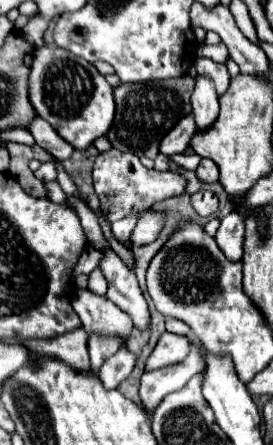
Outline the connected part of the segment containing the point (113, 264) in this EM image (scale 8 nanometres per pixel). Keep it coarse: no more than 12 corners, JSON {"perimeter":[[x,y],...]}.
{"perimeter":[[112,250],[100,262],[106,296],[148,330],[150,310],[136,276]]}

